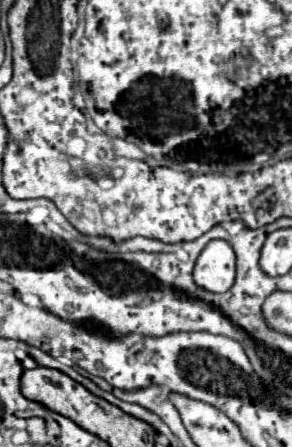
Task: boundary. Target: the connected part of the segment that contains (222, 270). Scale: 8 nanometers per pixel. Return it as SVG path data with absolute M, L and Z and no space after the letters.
M211 240L193 268L193 282L207 292L227 292L235 282L235 254L225 240Z

